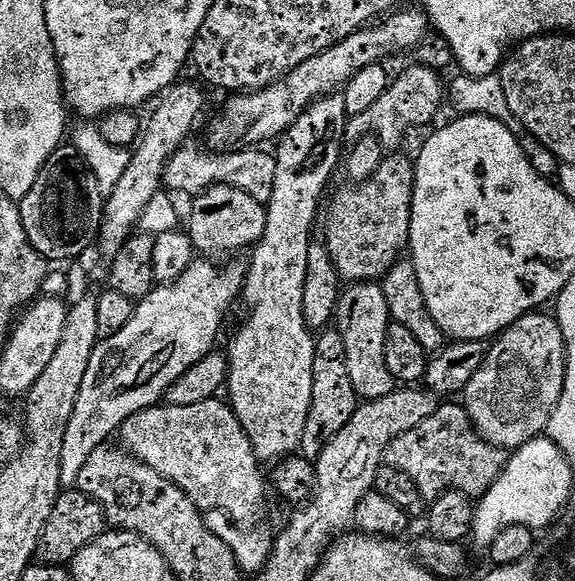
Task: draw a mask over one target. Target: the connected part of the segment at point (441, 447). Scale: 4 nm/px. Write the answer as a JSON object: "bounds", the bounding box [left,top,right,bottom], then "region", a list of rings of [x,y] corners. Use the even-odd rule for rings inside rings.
{"bounds":[384,404,507,500],"region":[[[441,404],[432,416],[423,420],[423,424],[399,435],[386,450],[384,461],[399,472],[407,472],[426,500],[437,498],[449,490],[458,490],[471,499],[480,500],[505,471],[507,454],[480,435],[464,405]]]}

